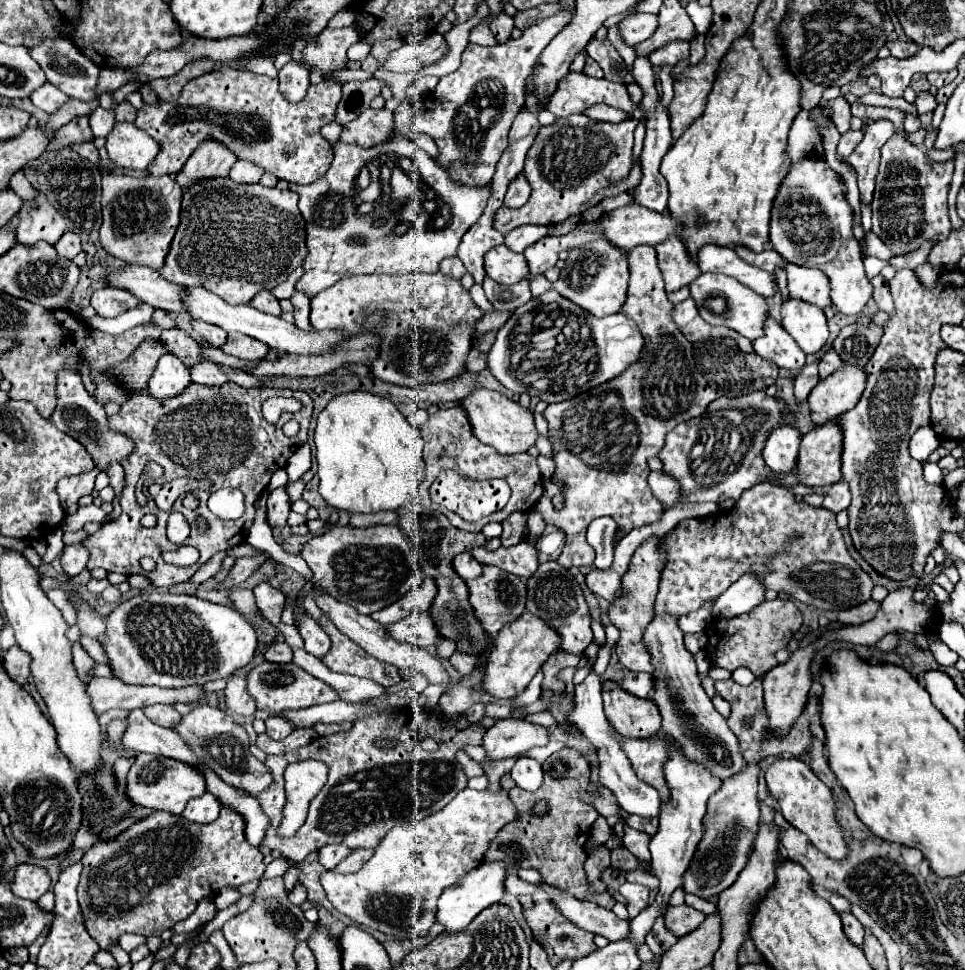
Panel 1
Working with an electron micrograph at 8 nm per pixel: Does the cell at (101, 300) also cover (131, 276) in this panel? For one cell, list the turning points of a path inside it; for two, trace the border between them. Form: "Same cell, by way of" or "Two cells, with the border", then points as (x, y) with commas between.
Two cells, with the border (108, 285), (112, 287), (117, 287), (119, 288), (119, 290), (129, 291), (129, 294), (135, 295), (138, 299), (140, 299), (141, 302)

